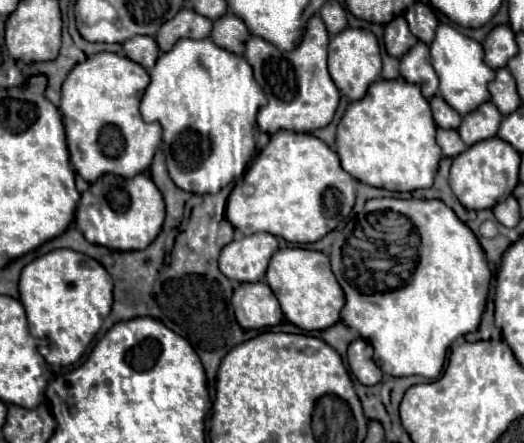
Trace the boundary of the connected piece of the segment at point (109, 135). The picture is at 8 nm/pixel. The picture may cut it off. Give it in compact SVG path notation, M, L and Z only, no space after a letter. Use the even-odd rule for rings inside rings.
M97 53L75 65L63 81L61 115L69 147L70 163L87 183L105 173L135 177L149 171L161 143L161 125L145 123L139 113L141 97L149 85L149 73L117 53Z

